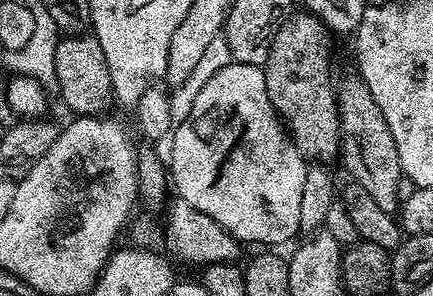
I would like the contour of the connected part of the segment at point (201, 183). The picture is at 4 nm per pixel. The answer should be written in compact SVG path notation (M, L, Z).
M234 61L229 62L220 71L213 73L213 77L209 77L209 81L199 83L197 89L199 89L199 92L196 93L195 100L191 103L191 112L180 123L178 120L177 126L169 139L169 144L171 143L169 179L174 190L175 187L179 190L176 191L178 198L189 201L189 205L193 205L193 209L201 209L201 213L209 213L209 217L213 217L213 221L217 221L217 225L224 227L234 239L239 240L240 244L243 245L247 245L247 243L275 245L271 243L283 243L286 239L293 238L295 234L300 234L301 192L303 186L305 186L305 173L309 163L308 160L304 159L303 154L295 148L295 142L288 135L283 120L279 118L269 101L269 89L265 89L265 73L262 67L254 67L253 65L245 65Z

